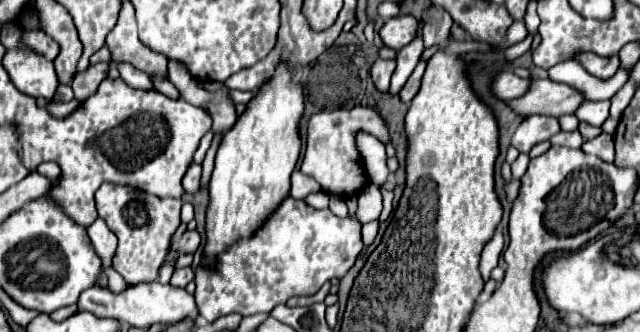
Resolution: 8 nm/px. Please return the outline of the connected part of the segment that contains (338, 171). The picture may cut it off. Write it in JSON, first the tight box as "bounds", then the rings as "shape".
{"bounds":[301,107,389,197],"shape":[[[353,107],[353,109],[335,109],[335,111],[319,111],[309,117],[307,123],[307,147],[305,159],[301,161],[301,173],[313,177],[325,191],[337,193],[341,197],[349,197],[367,185],[367,171],[359,157],[355,145],[355,133],[367,131],[375,135],[379,141],[389,141],[389,131],[383,125],[383,119],[377,111],[369,107]]]}

